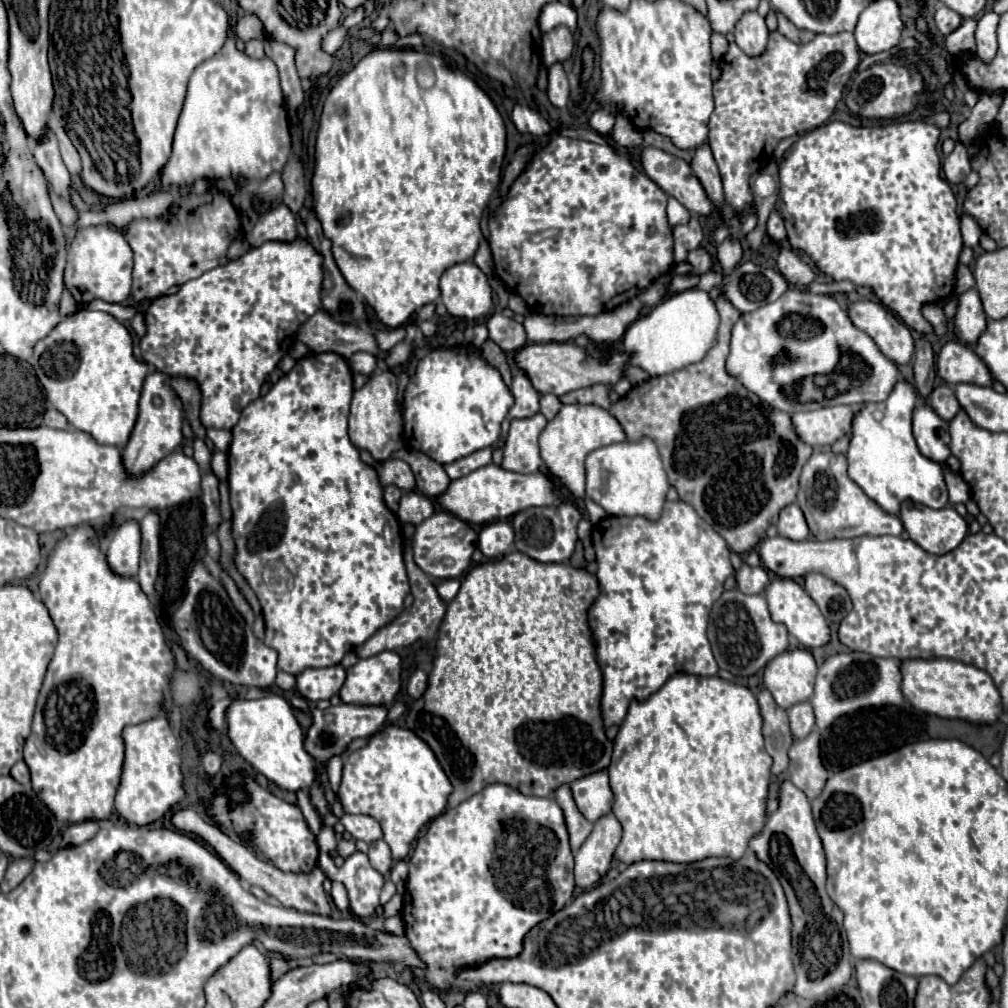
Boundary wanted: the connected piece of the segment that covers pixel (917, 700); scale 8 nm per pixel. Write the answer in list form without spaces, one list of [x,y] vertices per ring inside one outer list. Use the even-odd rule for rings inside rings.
[[[908,659],[902,663],[904,697],[920,711],[944,719],[964,719],[970,723],[996,723],[1004,713],[1000,693],[992,677],[972,665],[952,659]]]

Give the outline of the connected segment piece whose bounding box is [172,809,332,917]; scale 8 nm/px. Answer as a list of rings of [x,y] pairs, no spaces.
[[[182,809],[182,811],[174,813],[172,823],[174,823],[180,831],[200,835],[206,843],[210,843],[210,845],[216,849],[216,853],[220,853],[220,859],[222,859],[232,871],[236,869],[236,873],[238,873],[238,877],[240,877],[242,881],[246,881],[246,883],[250,883],[250,885],[262,887],[268,895],[276,897],[284,907],[296,909],[296,911],[302,911],[302,913],[314,913],[314,915],[328,915],[328,917],[332,917],[330,901],[328,901],[328,897],[326,897],[326,893],[324,893],[324,889],[322,889],[322,883],[324,883],[326,877],[324,877],[324,873],[322,873],[318,867],[312,869],[310,873],[284,873],[284,871],[280,871],[278,867],[272,867],[270,863],[258,859],[252,849],[248,849],[248,847],[244,847],[244,845],[232,841],[232,839],[230,839],[226,833],[222,833],[218,827],[206,823],[206,819],[204,819],[200,813],[196,813],[194,809]]]

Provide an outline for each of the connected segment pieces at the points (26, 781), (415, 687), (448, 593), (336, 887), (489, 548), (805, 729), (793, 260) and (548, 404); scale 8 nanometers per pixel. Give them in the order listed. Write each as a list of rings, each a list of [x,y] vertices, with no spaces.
[[[18,761],[18,763],[12,767],[10,775],[12,775],[18,783],[22,783],[22,785],[30,785],[30,771],[28,771],[28,765],[26,765],[24,761]]]
[[[418,669],[418,671],[414,671],[414,675],[410,677],[406,691],[408,691],[408,695],[410,695],[412,699],[420,699],[420,697],[424,695],[426,687],[428,687],[428,673],[426,673],[424,669]]]
[[[458,579],[442,580],[437,585],[437,591],[444,601],[451,601],[458,593],[461,582]]]
[[[332,883],[332,901],[340,911],[348,909],[348,895],[346,895],[346,889],[342,887],[342,883]]]
[[[508,521],[488,523],[478,537],[478,549],[488,559],[502,559],[514,545],[514,529]]]
[[[804,701],[804,703],[798,703],[796,707],[792,707],[788,711],[788,717],[790,717],[790,727],[792,727],[792,733],[796,739],[806,737],[816,727],[810,701]]]
[[[784,247],[778,255],[778,271],[786,277],[788,283],[796,287],[808,287],[816,281],[816,275],[808,263],[804,263],[790,247]]]
[[[552,393],[542,395],[542,399],[540,399],[540,413],[542,413],[548,421],[552,421],[552,419],[558,415],[560,407],[562,407],[562,401],[560,401],[558,395],[552,395]]]

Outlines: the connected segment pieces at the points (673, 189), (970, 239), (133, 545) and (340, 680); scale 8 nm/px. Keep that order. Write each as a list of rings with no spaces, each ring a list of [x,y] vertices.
[[[646,147],[640,153],[644,173],[666,193],[676,197],[690,213],[708,217],[714,211],[714,203],[708,199],[702,183],[692,175],[690,165],[662,149]]]
[[[962,215],[962,237],[964,237],[964,245],[974,247],[980,239],[982,231],[978,227],[978,223],[970,217],[970,215]]]
[[[136,519],[124,521],[101,540],[101,549],[116,573],[134,577],[140,559],[140,523]]]
[[[342,665],[324,667],[324,669],[306,669],[296,677],[296,689],[308,701],[330,699],[340,691],[346,679],[346,669]]]

